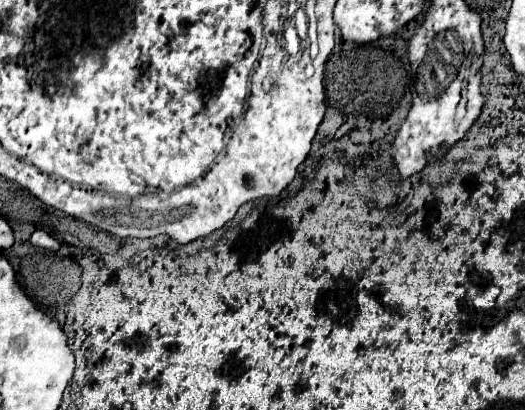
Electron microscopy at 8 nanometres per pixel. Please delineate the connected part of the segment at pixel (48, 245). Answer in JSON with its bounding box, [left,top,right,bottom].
[30,229,60,251]

